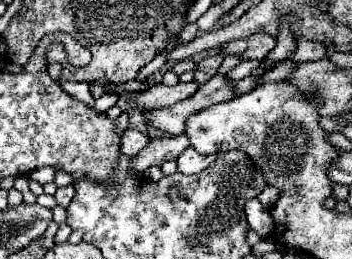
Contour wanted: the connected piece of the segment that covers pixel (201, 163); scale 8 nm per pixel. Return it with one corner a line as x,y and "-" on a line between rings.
186,148
180,154
180,158
176,160
176,164
178,164
178,172
182,172
182,174
198,174
200,170
208,168
214,160
216,160
216,154
202,156
194,148

